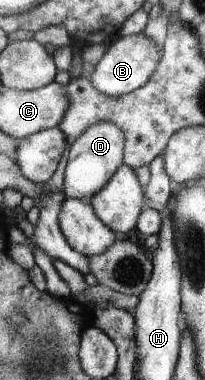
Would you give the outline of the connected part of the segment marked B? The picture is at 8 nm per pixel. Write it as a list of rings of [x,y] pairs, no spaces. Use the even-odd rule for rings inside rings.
[[[142,32],[136,35],[118,36],[112,39],[107,47],[105,54],[95,61],[89,80],[97,90],[110,97],[121,97],[141,88],[149,80],[149,77],[156,72],[157,65],[160,64],[161,57],[164,56],[164,51],[157,46],[157,43],[152,38],[147,38]]]

